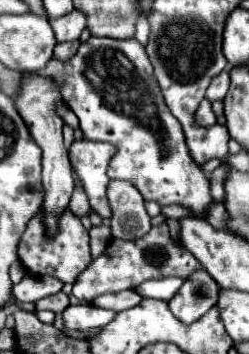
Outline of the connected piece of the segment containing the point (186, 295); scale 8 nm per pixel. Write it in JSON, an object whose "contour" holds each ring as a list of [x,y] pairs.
{"contour":[[[206,271],[192,273],[178,293],[168,301],[170,311],[182,323],[194,323],[200,319],[218,299],[218,285]]]}

